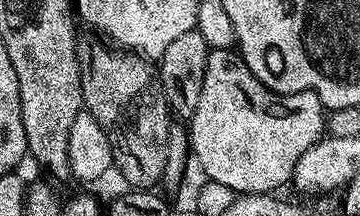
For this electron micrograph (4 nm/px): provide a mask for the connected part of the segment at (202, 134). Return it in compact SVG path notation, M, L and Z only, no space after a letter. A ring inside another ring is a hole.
M235 49L209 50L206 60L206 76L202 80L202 96L198 96L198 108L190 120L190 150L204 169L209 182L226 184L226 188L242 194L272 194L279 186L287 187L292 173L302 160L302 152L320 141L326 130L326 108L313 90L293 94L275 94L250 72Z

